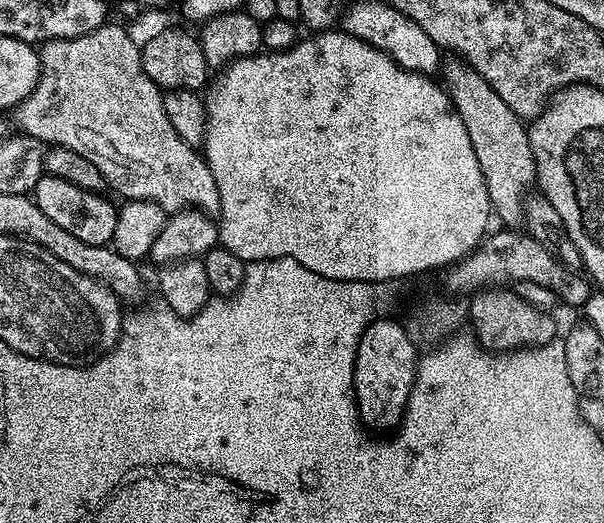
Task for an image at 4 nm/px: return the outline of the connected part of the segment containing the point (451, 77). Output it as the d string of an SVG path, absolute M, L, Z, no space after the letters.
M461 59L450 60L454 61L441 66L440 77L454 110L464 119L468 139L472 139L472 151L476 151L476 163L480 163L493 216L497 220L499 217L503 226L517 226L517 221L519 224L523 220L522 206L528 200L529 189L536 185L536 163L532 159L527 126L471 65Z

